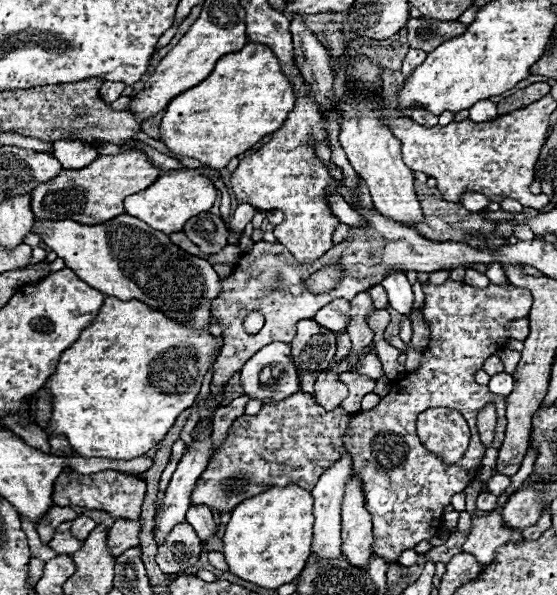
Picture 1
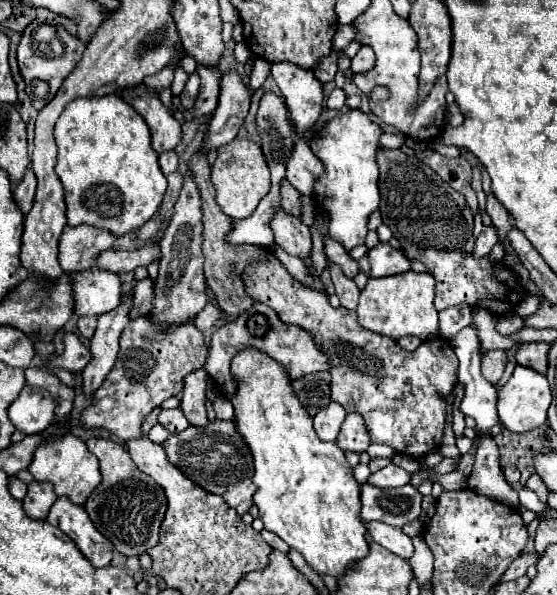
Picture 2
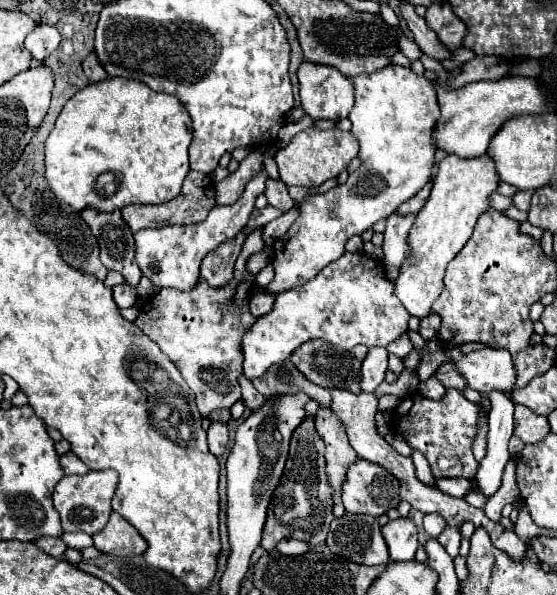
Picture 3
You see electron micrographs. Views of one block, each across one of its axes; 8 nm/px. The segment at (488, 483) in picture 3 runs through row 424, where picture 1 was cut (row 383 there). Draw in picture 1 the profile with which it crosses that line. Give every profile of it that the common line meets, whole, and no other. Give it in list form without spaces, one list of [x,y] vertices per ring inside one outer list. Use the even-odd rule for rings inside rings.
[[[506,372],[494,374],[490,378],[490,384],[488,384],[490,392],[494,392],[498,396],[508,396],[512,392],[512,386],[514,386],[514,378],[510,374],[506,374]]]

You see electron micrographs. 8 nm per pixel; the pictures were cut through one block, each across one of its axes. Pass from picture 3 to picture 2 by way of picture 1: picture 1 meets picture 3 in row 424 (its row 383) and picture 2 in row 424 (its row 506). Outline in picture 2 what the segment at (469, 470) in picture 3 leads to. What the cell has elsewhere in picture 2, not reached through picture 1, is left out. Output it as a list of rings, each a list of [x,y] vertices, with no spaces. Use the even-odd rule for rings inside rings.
[[[272,252],[266,260],[248,264],[242,282],[246,282],[246,294],[254,302],[270,306],[282,322],[306,328],[322,346],[332,362],[332,400],[344,406],[346,412],[364,416],[374,444],[388,444],[416,460],[440,448],[446,424],[444,396],[458,382],[458,358],[448,340],[432,338],[408,352],[386,336],[366,332],[358,326],[356,312],[332,308],[324,292],[304,286]]]

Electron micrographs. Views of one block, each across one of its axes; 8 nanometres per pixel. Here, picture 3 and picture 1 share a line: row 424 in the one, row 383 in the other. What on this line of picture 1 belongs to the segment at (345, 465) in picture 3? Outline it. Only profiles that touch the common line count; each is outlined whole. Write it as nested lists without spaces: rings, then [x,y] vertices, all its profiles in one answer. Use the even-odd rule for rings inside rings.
[[[326,370],[316,380],[316,400],[326,408],[338,408],[348,396],[348,388],[340,382],[340,376]]]

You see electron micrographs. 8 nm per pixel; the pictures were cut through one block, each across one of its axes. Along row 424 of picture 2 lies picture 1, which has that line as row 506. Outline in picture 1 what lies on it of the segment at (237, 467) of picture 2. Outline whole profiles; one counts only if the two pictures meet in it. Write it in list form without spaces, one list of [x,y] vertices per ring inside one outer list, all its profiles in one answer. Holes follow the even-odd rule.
[[[296,392],[294,396],[264,404],[254,416],[238,416],[230,426],[224,442],[218,448],[218,456],[210,458],[208,468],[198,478],[190,504],[204,504],[212,512],[230,512],[242,500],[266,492],[258,486],[286,486],[298,484],[312,490],[318,478],[340,458],[344,450],[344,430],[350,414],[342,408],[326,412],[312,396]]]

